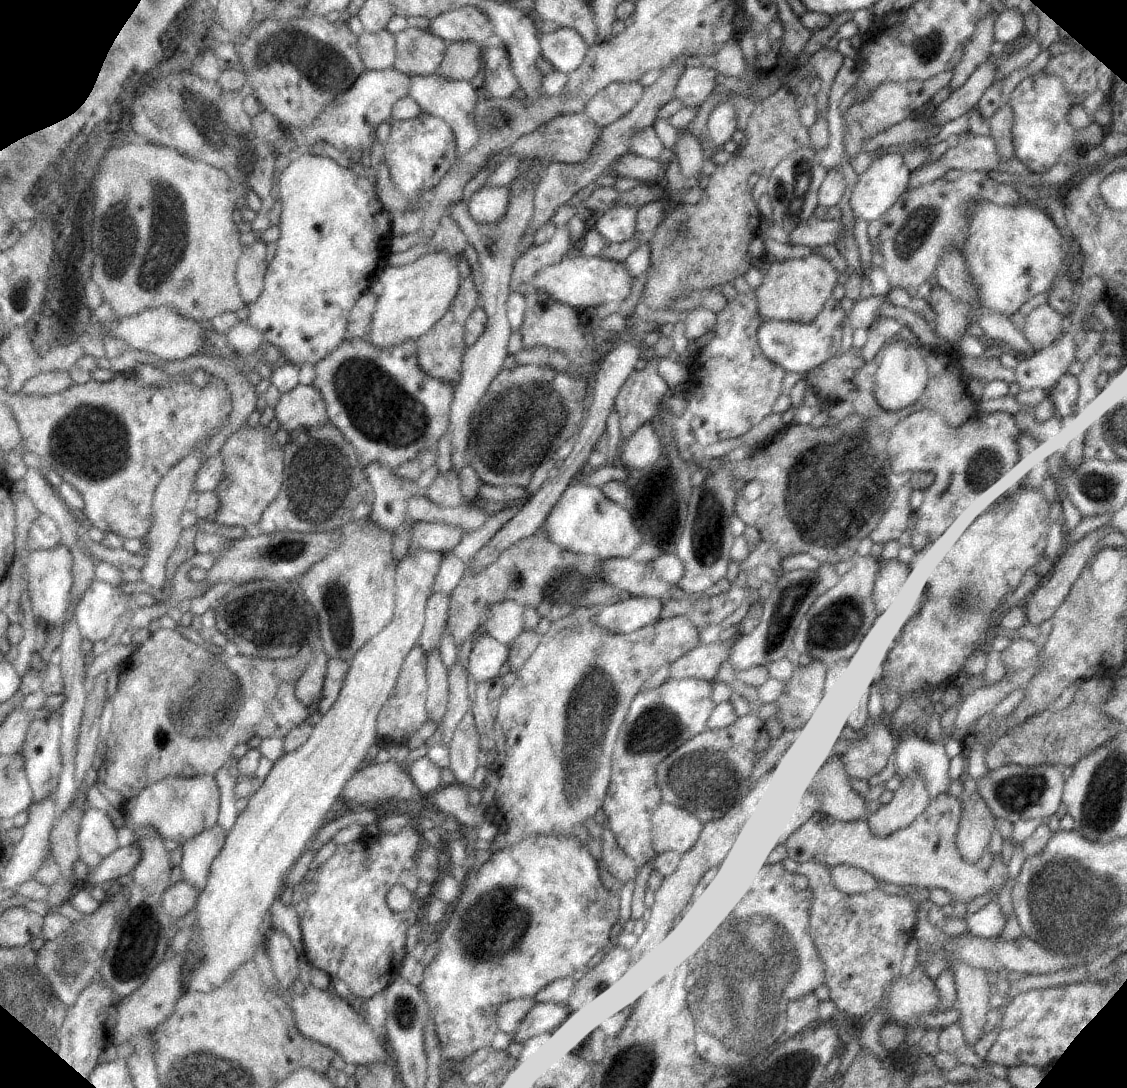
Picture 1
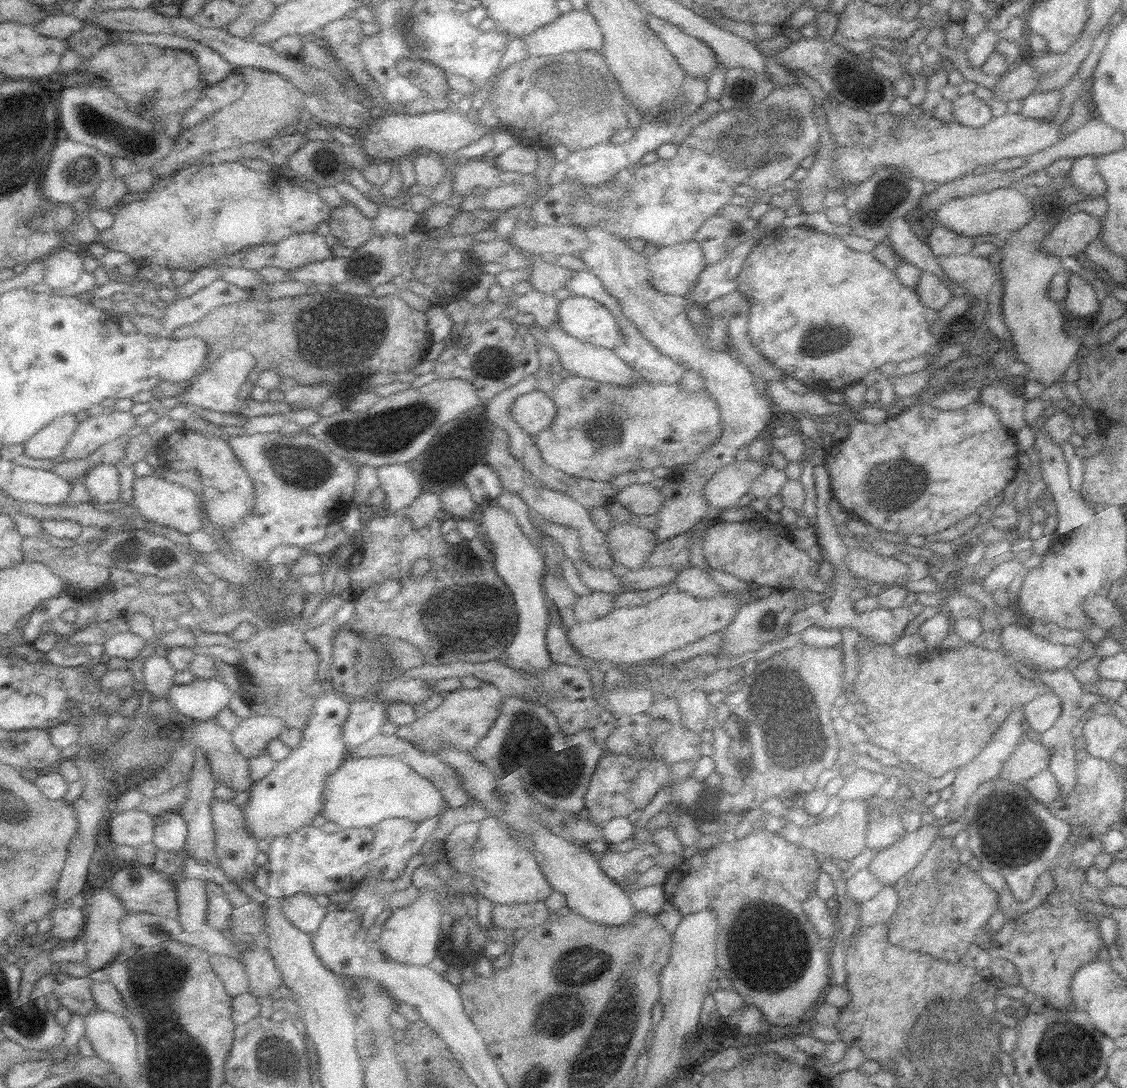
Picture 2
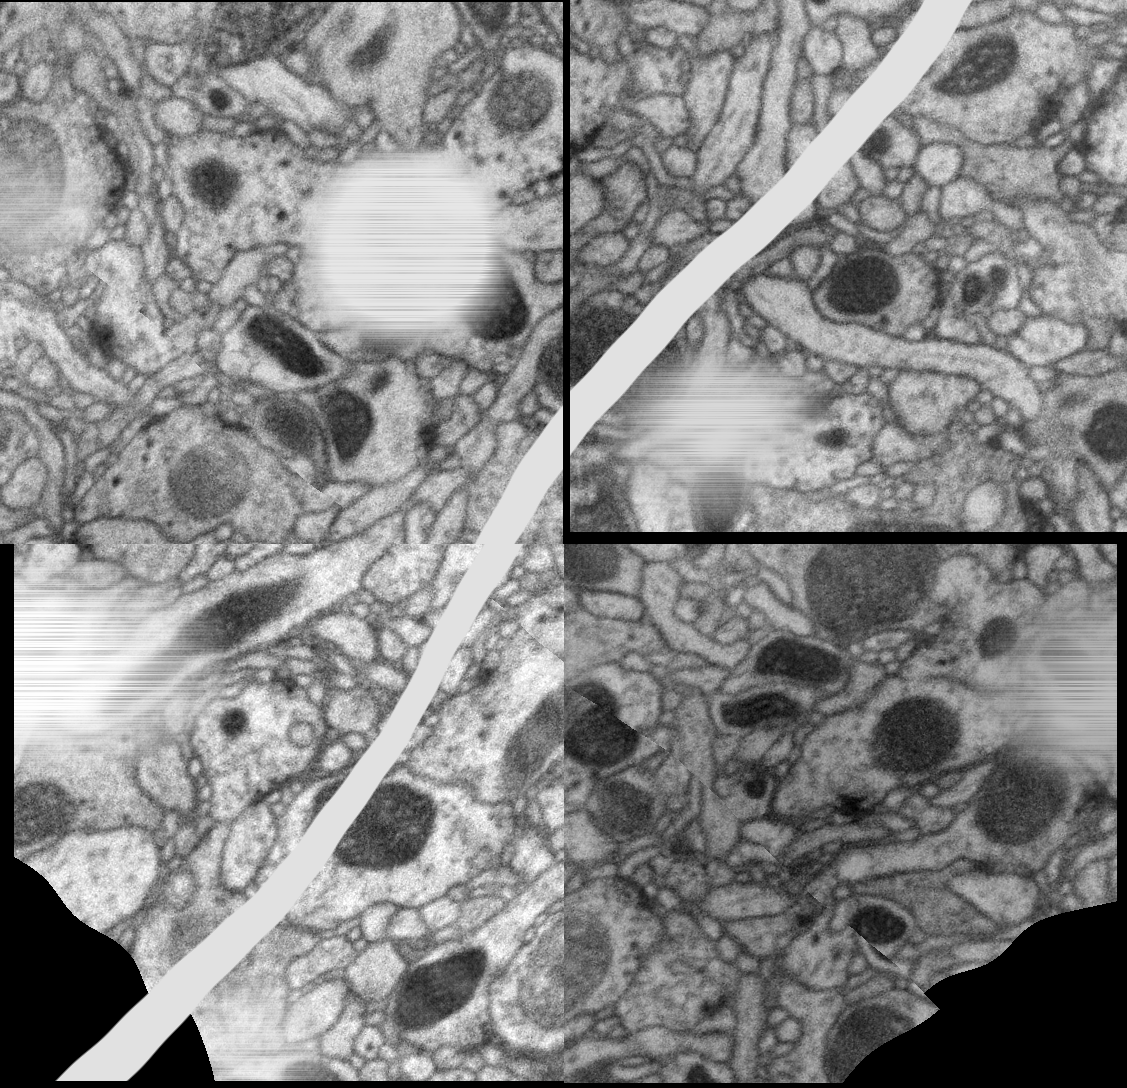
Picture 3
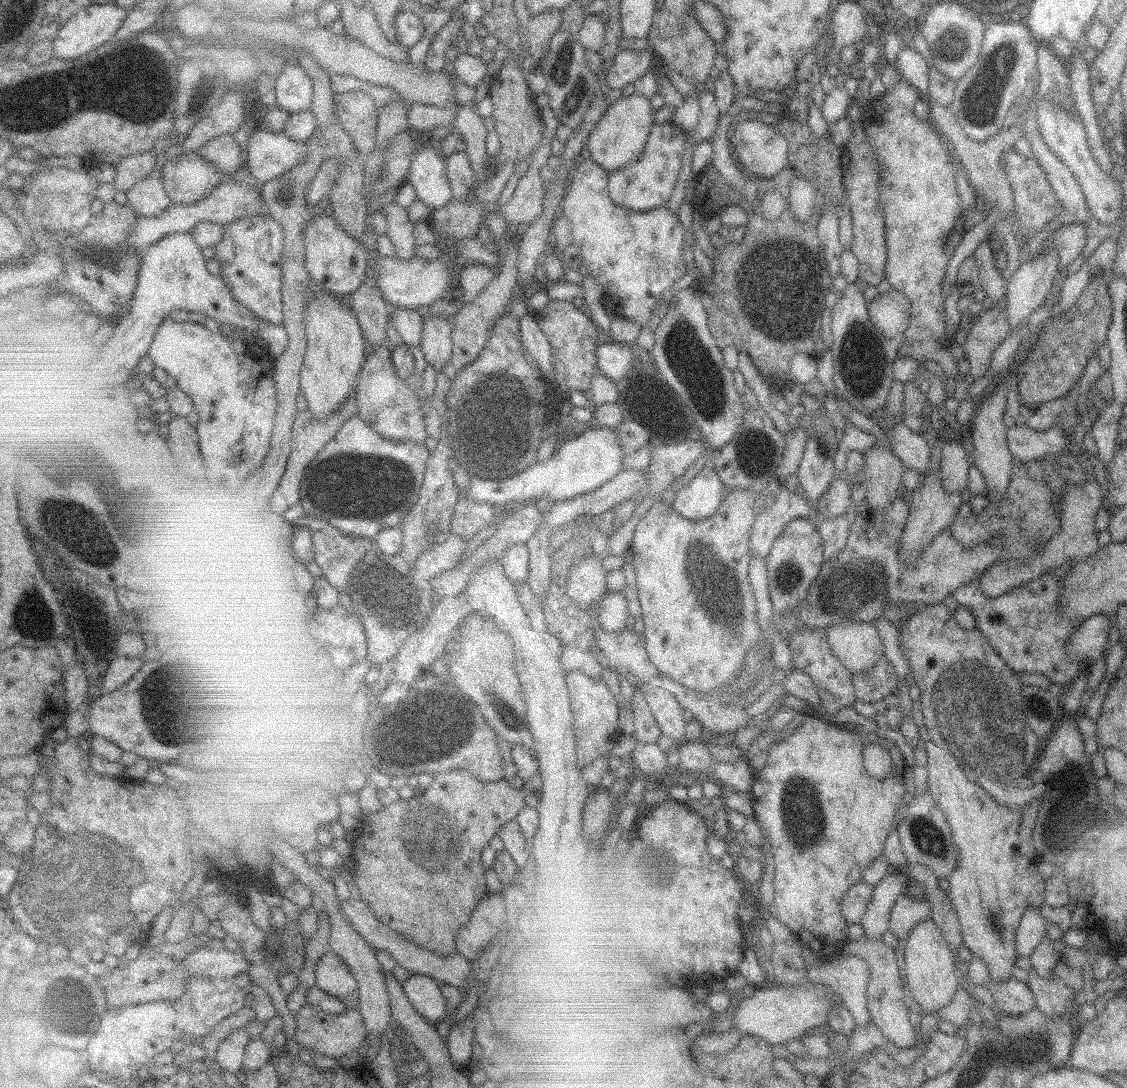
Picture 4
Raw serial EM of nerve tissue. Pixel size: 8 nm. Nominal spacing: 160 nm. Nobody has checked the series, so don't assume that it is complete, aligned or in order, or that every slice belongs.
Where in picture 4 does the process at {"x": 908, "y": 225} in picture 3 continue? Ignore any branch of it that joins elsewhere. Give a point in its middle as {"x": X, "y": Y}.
{"x": 339, "y": 56}

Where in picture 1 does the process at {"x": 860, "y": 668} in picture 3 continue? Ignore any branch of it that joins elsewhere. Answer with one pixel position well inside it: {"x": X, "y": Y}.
{"x": 893, "y": 584}

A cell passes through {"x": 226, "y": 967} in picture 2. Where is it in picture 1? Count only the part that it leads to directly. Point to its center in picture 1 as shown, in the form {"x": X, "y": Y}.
{"x": 376, "y": 13}

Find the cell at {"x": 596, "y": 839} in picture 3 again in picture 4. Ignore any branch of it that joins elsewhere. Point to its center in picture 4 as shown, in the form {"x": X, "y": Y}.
{"x": 856, "y": 644}

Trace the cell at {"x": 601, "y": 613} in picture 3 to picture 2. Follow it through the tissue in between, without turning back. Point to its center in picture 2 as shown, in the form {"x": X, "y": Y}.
{"x": 535, "y": 410}

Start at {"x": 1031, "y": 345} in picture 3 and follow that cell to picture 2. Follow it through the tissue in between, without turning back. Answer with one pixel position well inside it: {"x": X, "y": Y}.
{"x": 23, "y": 482}

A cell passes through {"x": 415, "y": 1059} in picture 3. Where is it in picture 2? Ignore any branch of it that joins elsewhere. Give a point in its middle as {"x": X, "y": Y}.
{"x": 968, "y": 111}

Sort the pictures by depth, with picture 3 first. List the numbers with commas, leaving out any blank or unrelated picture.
3, 1, 4, 2

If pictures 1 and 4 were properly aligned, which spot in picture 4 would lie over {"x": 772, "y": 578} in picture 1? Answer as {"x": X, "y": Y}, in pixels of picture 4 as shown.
{"x": 782, "y": 385}

